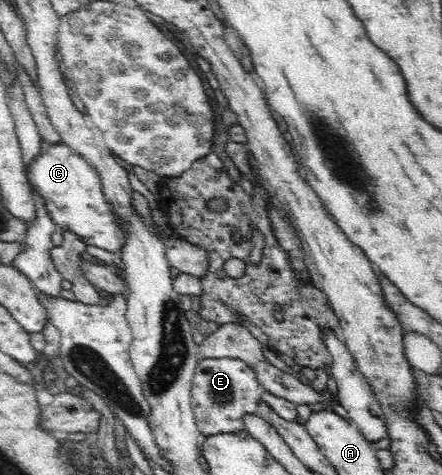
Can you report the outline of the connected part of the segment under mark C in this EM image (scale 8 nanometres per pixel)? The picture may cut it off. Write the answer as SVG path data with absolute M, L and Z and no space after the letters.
M42 140L41 155L29 164L27 171L31 187L41 195L45 208L57 229L69 231L87 246L96 246L117 254L128 232L115 219L106 199L100 194L101 177L96 168L90 166L79 153L70 150L65 143Z

